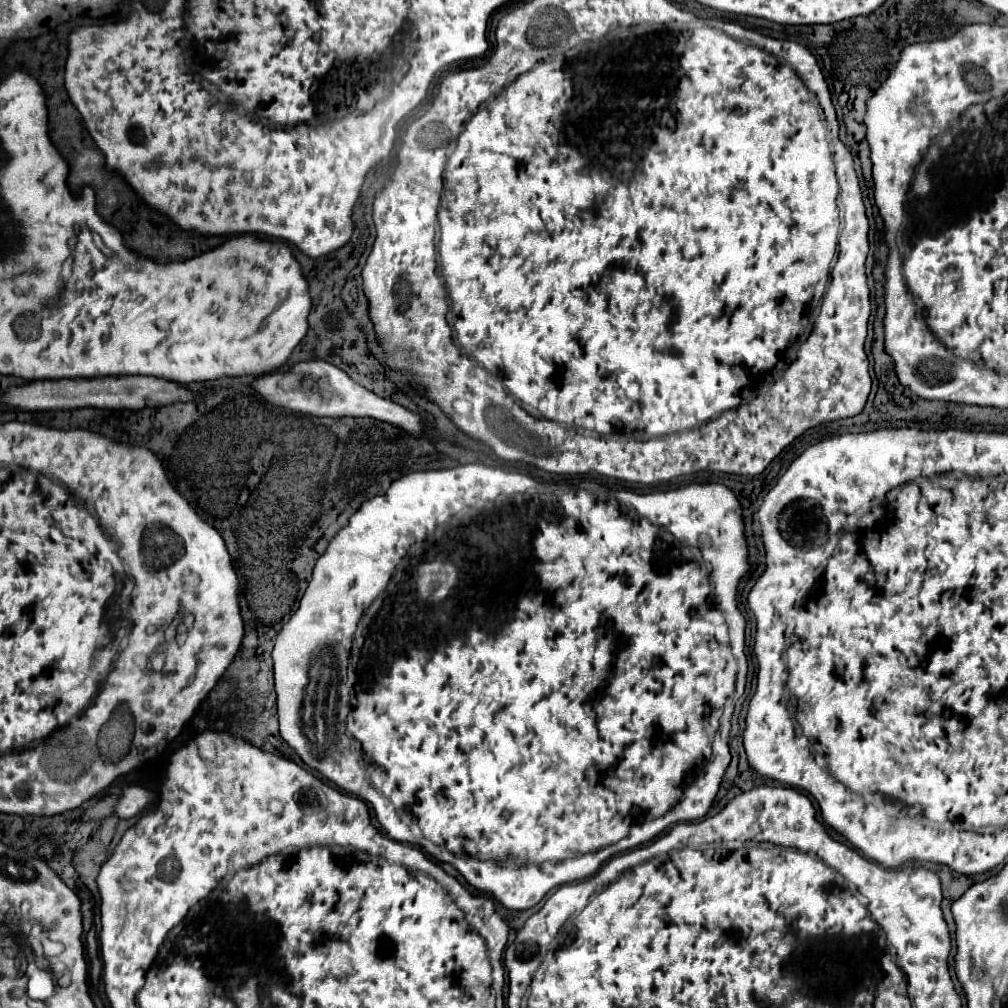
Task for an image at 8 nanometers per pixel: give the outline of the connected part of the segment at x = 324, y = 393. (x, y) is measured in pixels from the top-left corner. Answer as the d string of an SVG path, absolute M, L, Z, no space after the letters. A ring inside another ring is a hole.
M307 360L307 362L299 362L291 366L289 372L273 372L273 374L259 376L251 382L251 388L259 396L263 396L265 402L293 410L293 412L301 412L309 416L329 416L329 418L369 416L375 420L397 424L405 428L407 432L423 432L421 418L417 414L405 410L403 406L391 400L379 398L371 390L353 382L347 372L343 372L341 368L337 368L335 364L327 360Z

